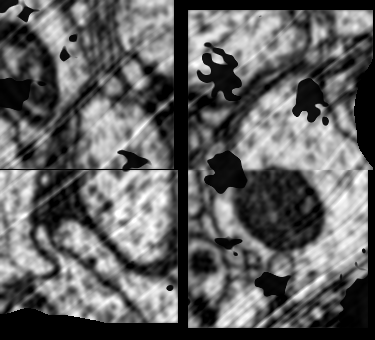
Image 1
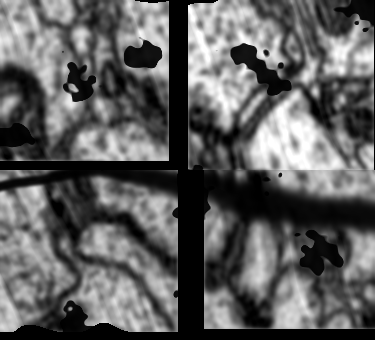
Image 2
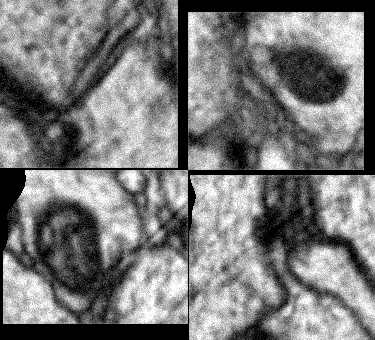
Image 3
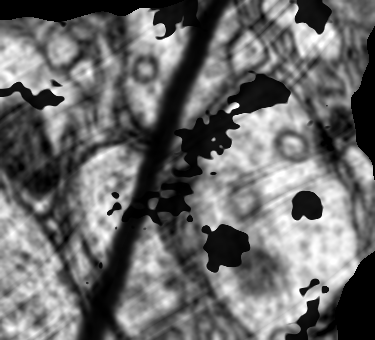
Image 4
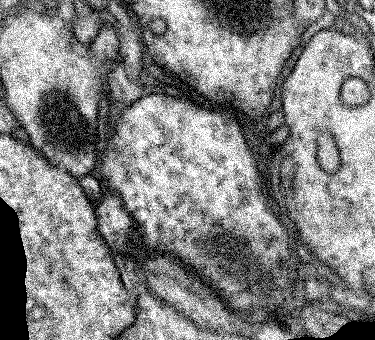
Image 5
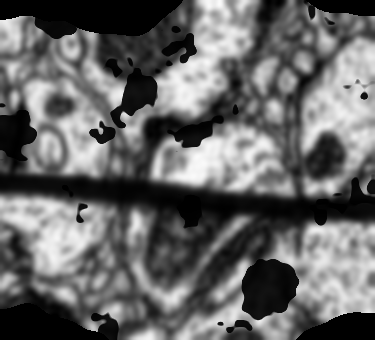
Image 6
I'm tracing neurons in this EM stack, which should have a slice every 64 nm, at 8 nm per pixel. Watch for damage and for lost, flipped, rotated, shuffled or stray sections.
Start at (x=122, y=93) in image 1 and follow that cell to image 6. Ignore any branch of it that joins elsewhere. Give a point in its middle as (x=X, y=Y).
(x=262, y=76)

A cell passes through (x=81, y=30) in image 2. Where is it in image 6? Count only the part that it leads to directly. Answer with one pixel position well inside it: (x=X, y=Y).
(x=287, y=81)

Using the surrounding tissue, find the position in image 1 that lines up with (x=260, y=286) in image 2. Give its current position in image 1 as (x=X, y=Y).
(x=209, y=285)

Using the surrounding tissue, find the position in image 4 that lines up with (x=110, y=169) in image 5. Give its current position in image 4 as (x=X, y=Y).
(x=68, y=211)

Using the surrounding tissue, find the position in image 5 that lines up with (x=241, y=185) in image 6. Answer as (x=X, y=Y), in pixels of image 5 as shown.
(x=163, y=161)

